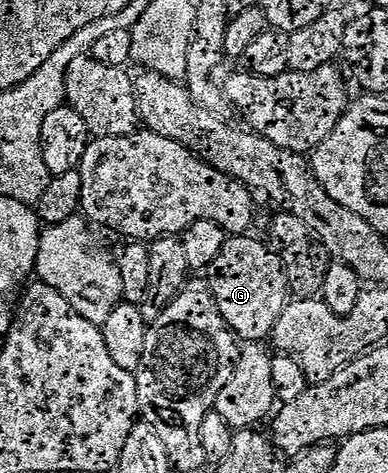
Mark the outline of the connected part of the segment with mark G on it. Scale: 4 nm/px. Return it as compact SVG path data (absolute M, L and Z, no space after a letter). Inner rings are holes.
M225 237L222 252L218 252L218 256L210 263L206 271L206 277L208 277L206 286L212 291L212 298L216 301L218 312L222 316L222 320L226 320L228 329L236 333L236 337L241 343L264 342L271 339L274 324L278 324L278 316L282 316L284 307L290 301L288 277L279 254L267 241L259 242L258 239L252 237Z

